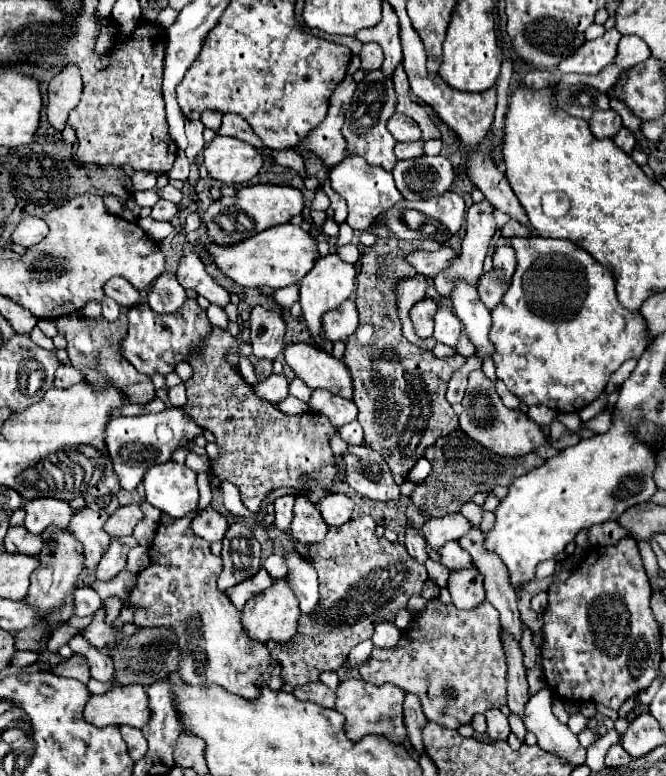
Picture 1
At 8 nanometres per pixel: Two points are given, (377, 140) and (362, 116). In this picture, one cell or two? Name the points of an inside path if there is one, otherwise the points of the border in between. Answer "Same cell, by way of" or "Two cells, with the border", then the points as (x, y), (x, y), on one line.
Same cell, by way of (367, 130)

